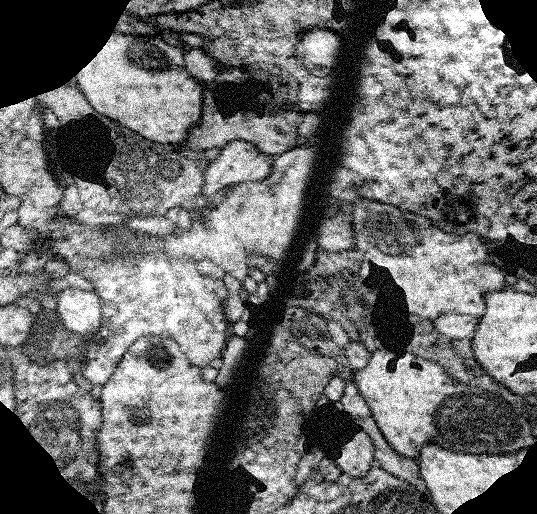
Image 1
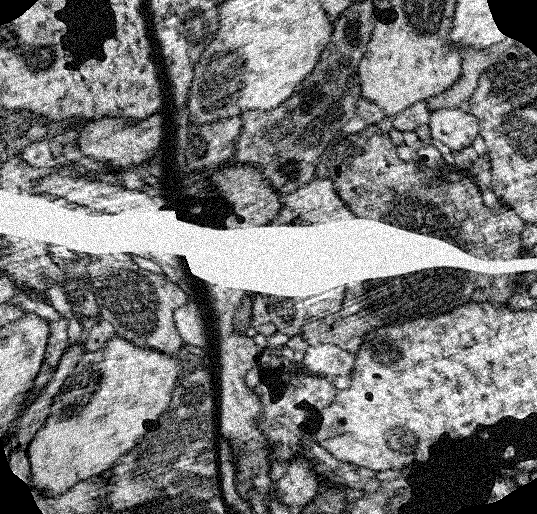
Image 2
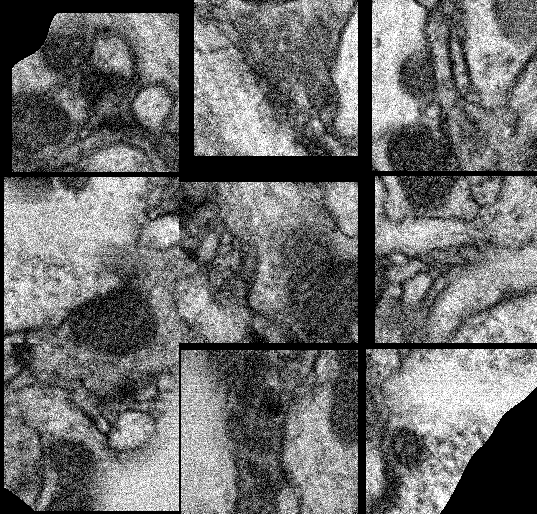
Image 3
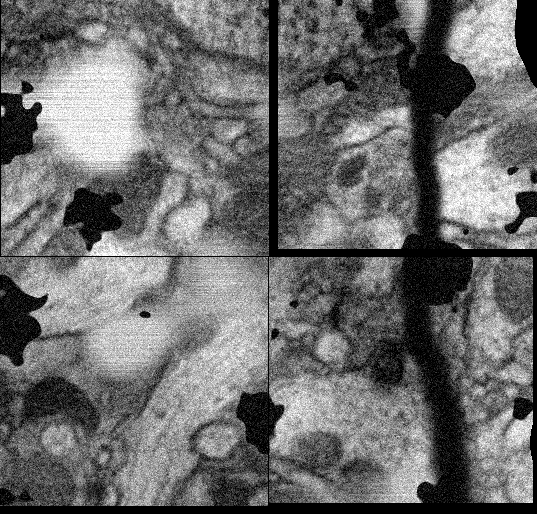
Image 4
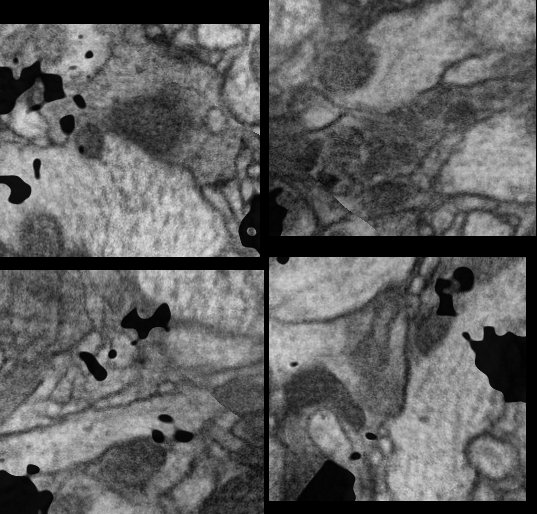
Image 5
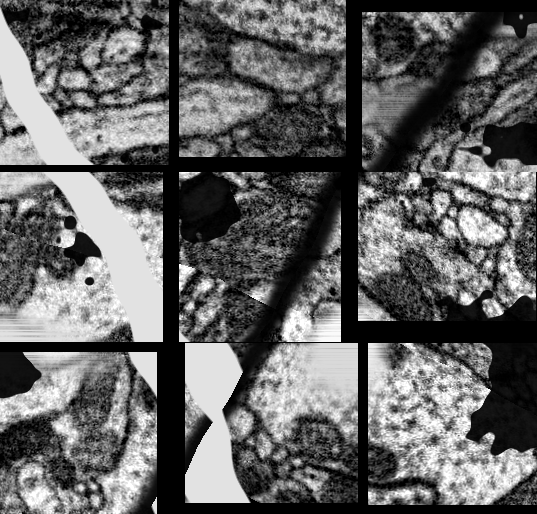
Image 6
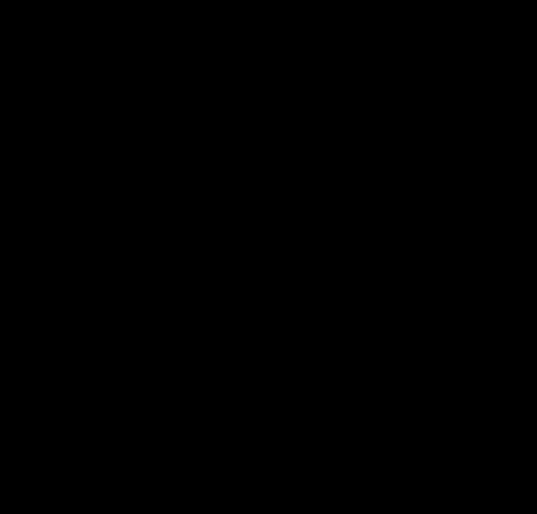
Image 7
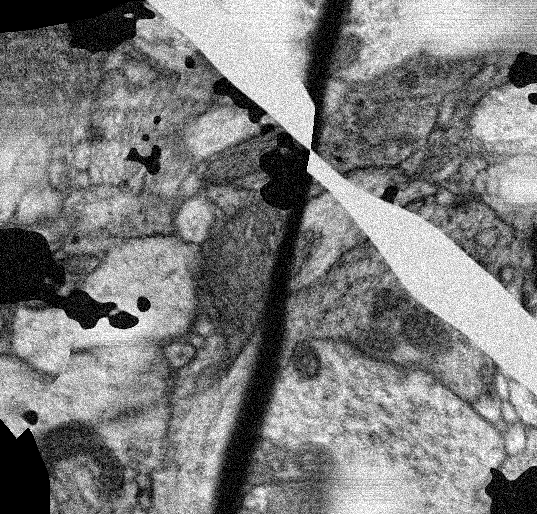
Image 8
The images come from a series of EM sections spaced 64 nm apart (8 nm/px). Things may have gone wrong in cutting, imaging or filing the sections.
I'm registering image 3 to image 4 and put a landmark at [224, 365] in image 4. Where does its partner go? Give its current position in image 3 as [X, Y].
[226, 118]

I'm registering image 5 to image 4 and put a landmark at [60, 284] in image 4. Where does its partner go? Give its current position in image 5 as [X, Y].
[310, 267]

